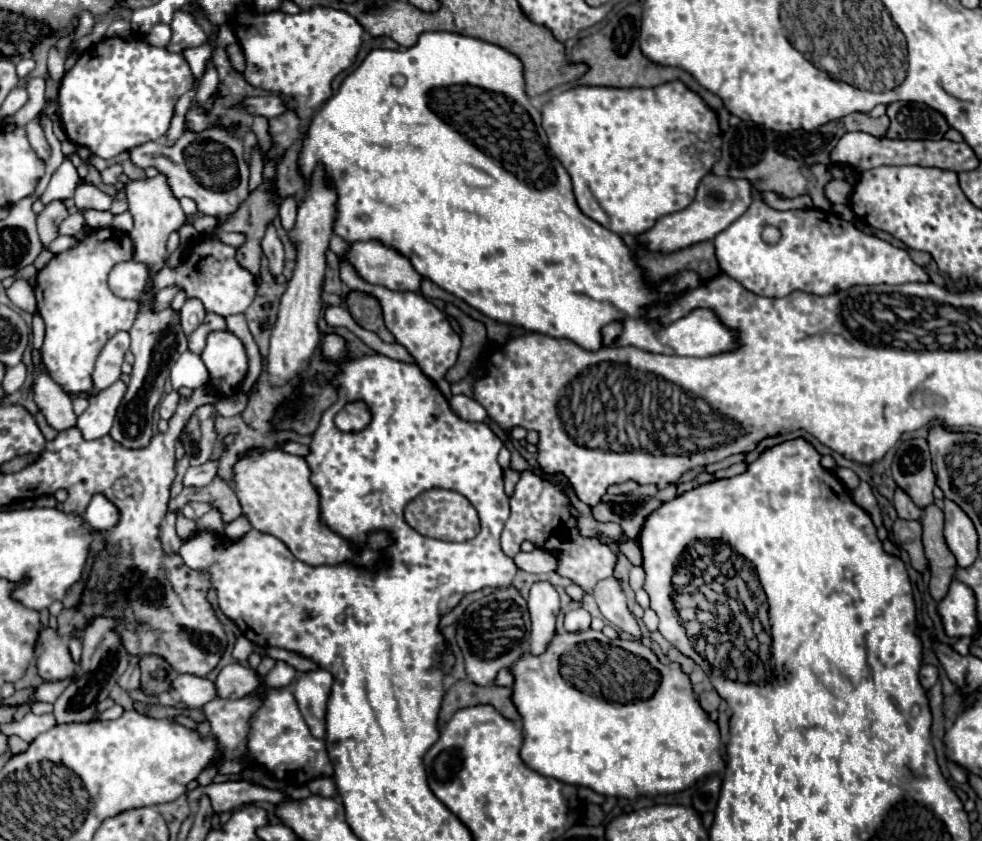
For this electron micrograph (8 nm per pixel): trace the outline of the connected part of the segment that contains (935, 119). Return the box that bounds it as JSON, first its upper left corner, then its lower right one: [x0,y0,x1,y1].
[887,102,949,140]

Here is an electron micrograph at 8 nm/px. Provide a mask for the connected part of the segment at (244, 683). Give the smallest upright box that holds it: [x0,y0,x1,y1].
[215,662,261,698]

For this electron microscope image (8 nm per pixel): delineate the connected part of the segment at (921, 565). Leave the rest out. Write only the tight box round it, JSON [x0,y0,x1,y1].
[893,518,927,574]

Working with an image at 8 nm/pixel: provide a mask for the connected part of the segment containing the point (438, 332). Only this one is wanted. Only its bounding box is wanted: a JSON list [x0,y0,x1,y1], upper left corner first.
[341,262,461,382]

